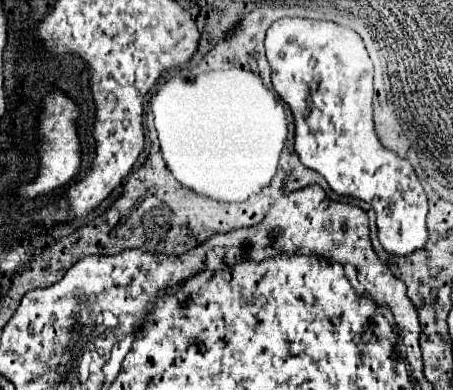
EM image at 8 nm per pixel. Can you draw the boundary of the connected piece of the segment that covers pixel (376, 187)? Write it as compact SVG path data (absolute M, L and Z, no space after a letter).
M282 18L266 32L266 58L272 68L272 86L290 106L296 126L296 154L300 162L320 172L336 194L354 196L374 206L378 216L378 240L382 248L396 256L412 254L428 242L426 214L428 200L414 168L408 160L386 150L376 138L372 120L372 60L362 38L344 26L308 18Z

